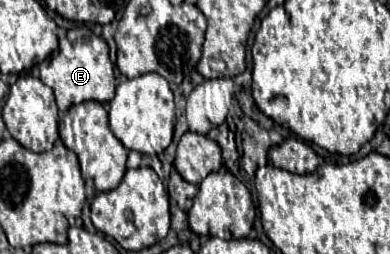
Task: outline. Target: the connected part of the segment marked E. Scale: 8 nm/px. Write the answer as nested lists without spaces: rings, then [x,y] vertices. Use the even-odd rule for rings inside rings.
[[[79,25],[75,29],[69,29],[65,37],[59,41],[59,49],[39,63],[41,81],[53,89],[59,115],[63,117],[71,105],[83,103],[83,101],[111,101],[115,95],[115,73],[113,63],[109,59],[109,47],[107,43],[97,37],[91,29],[85,25]]]

